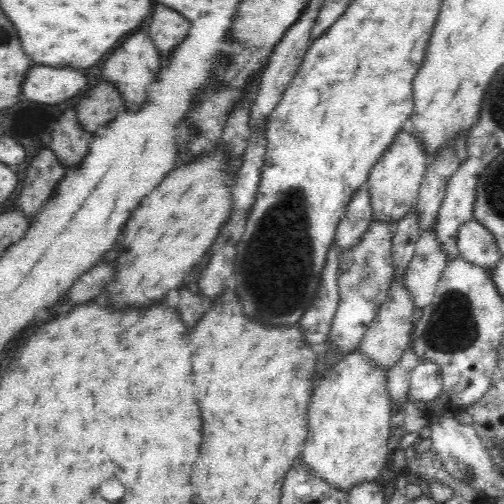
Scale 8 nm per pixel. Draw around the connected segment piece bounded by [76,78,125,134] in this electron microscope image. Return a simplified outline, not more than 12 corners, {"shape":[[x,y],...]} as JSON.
{"shape":[[100,78],[76,104],[78,122],[91,134],[116,118],[124,103]]}

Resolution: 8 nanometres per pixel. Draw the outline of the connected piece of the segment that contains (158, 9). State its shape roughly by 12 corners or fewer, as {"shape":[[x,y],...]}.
{"shape":[[154,6],[148,32],[162,56],[186,36],[190,22]]}

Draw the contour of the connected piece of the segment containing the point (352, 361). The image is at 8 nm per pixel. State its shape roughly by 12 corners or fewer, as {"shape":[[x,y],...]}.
{"shape":[[350,352],[316,383],[304,463],[332,486],[391,464],[388,367]]}

